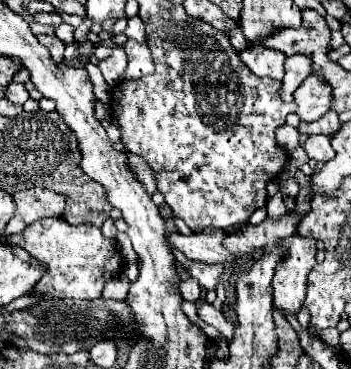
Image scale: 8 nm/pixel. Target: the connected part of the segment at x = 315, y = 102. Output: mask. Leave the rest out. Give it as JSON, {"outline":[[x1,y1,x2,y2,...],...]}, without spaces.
{"outline":[[308,75,296,89,294,101,298,103,296,115,302,121,318,121,332,109,332,85,322,75]]}

